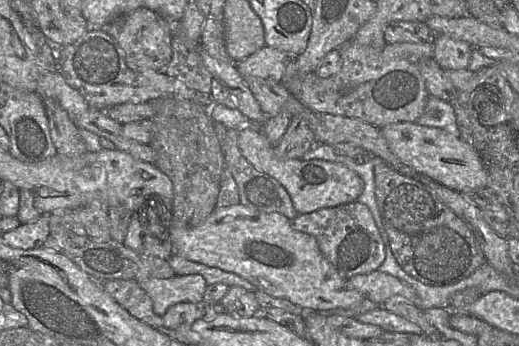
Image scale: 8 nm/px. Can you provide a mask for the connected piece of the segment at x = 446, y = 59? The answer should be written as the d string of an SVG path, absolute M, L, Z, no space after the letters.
M439 35L433 45L433 59L440 68L445 71L467 69L473 49L467 42Z

